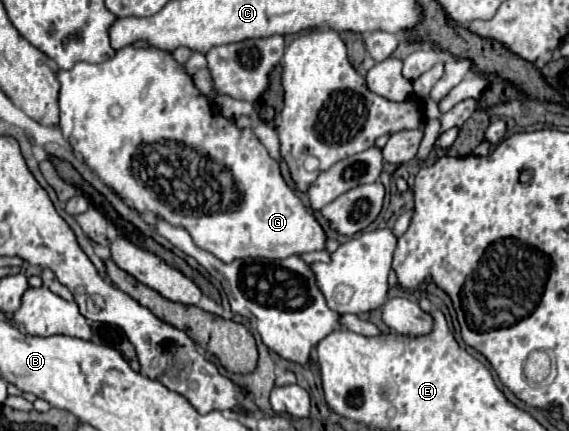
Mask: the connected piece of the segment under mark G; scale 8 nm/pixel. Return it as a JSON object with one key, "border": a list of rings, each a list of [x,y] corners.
{"border":[[[122,47],[116,51],[114,57],[106,59],[104,63],[78,63],[70,71],[58,71],[58,81],[60,81],[60,131],[64,139],[72,145],[74,153],[82,155],[84,163],[122,199],[130,201],[130,205],[140,211],[140,213],[150,213],[154,217],[160,217],[176,227],[182,227],[190,233],[192,241],[196,247],[212,253],[218,257],[222,263],[232,263],[234,259],[244,259],[244,257],[266,257],[266,259],[286,259],[290,255],[300,255],[300,253],[310,253],[310,251],[324,251],[326,249],[326,231],[318,223],[318,219],[312,215],[312,211],[302,203],[302,199],[288,187],[280,173],[280,165],[276,159],[270,157],[268,149],[262,145],[262,141],[256,137],[252,127],[240,129],[232,119],[226,119],[216,105],[204,97],[194,81],[192,75],[186,71],[182,63],[178,63],[172,53],[158,49],[158,47]]]}

